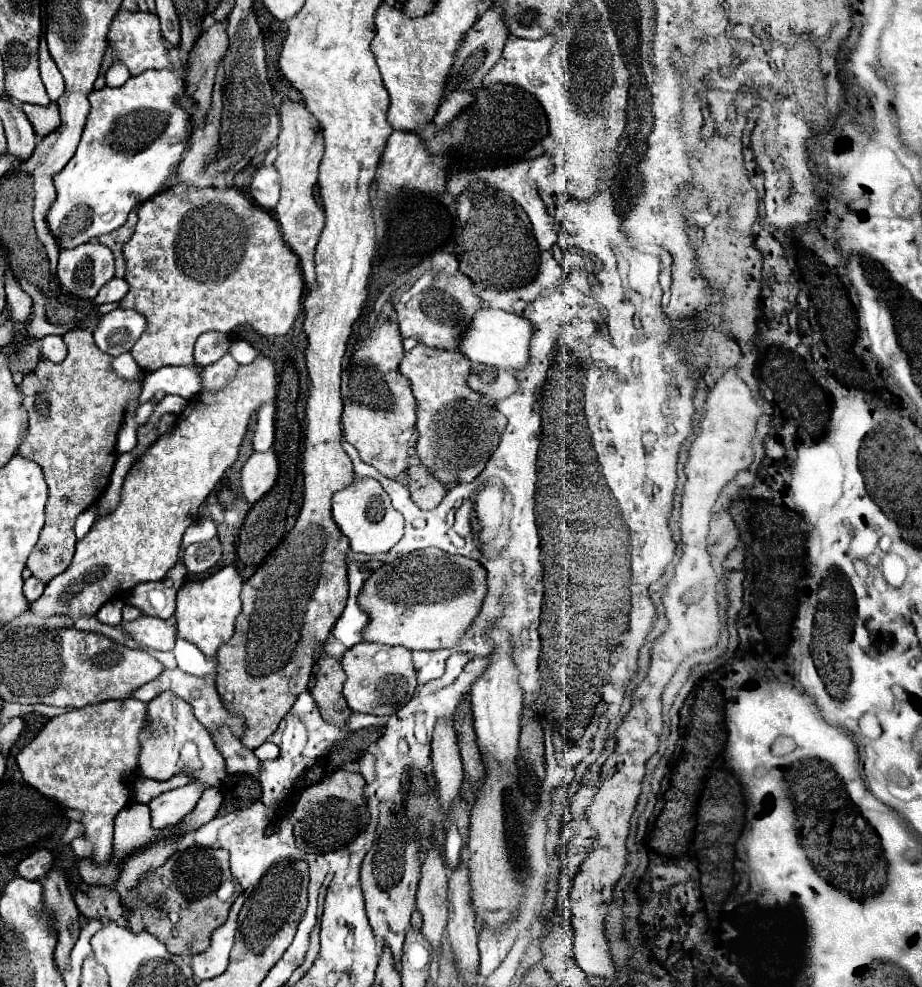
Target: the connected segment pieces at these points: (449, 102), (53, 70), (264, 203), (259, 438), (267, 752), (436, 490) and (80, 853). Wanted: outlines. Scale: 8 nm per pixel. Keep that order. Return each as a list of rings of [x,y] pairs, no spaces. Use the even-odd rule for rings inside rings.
[[[452,89],[444,103],[438,107],[438,113],[436,113],[436,123],[448,123],[448,119],[452,119],[452,115],[458,115],[468,103],[472,101],[472,93],[464,91],[464,89]]]
[[[44,37],[40,41],[40,75],[42,75],[42,81],[46,85],[50,99],[58,101],[58,97],[64,93],[64,79],[62,79],[62,73],[58,71],[56,63],[52,61],[52,57],[48,53]]]
[[[260,167],[252,179],[250,195],[264,209],[274,209],[280,199],[280,175],[274,167]]]
[[[266,403],[258,409],[258,423],[254,427],[254,451],[270,451],[274,445],[274,405]]]
[[[266,741],[255,750],[256,757],[258,757],[258,759],[261,761],[270,761],[270,759],[276,759],[276,757],[278,757],[278,753],[280,753],[278,745],[274,745],[274,743],[270,741]]]
[[[416,465],[408,469],[410,475],[410,493],[412,499],[418,503],[418,507],[422,509],[436,509],[440,505],[440,501],[444,499],[444,495],[448,493],[446,485],[442,481],[438,481],[424,465]]]
[[[76,837],[76,839],[72,841],[72,851],[76,853],[78,861],[82,861],[82,859],[88,859],[88,857],[92,855],[92,845],[88,843],[88,839]]]

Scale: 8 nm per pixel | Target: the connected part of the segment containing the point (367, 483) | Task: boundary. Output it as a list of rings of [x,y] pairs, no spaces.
[[[354,479],[348,487],[334,493],[332,515],[340,531],[350,539],[354,553],[378,555],[390,551],[404,535],[404,517],[392,507],[388,493],[376,479]]]

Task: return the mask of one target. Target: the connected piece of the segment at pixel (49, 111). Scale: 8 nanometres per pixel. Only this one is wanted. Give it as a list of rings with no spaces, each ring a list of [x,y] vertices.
[[[50,103],[46,107],[40,105],[22,105],[22,111],[28,115],[30,123],[34,125],[36,135],[46,137],[48,133],[52,133],[58,125],[60,125],[60,111],[58,111],[58,103]]]

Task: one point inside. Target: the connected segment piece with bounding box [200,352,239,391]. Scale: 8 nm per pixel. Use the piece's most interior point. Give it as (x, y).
(216, 375)

